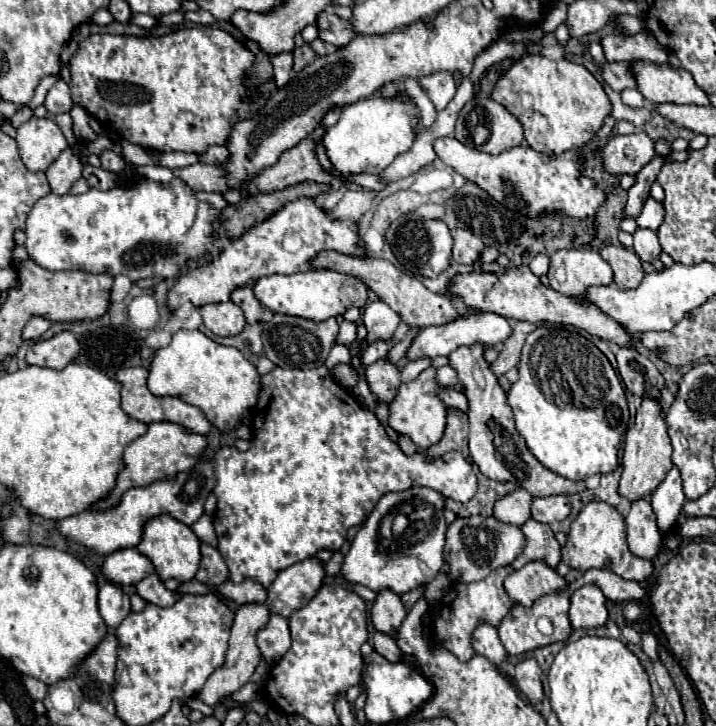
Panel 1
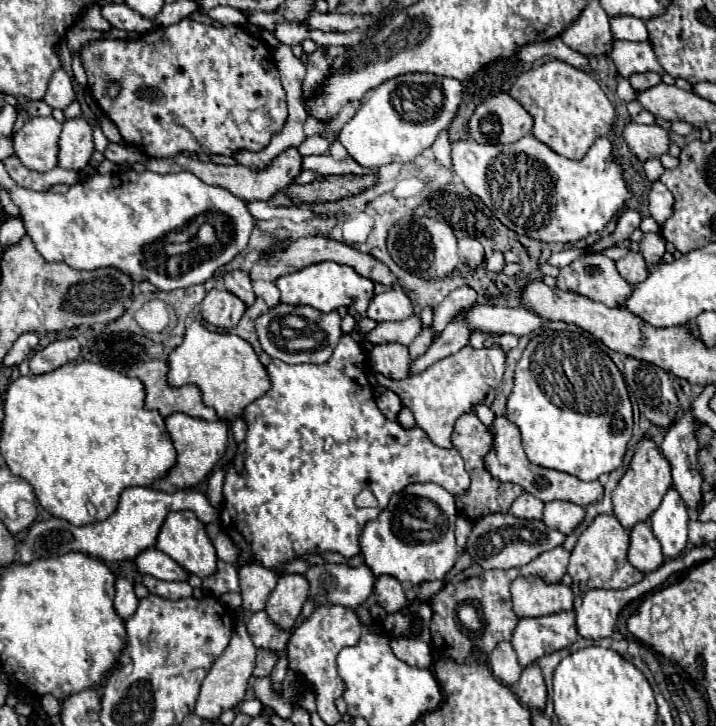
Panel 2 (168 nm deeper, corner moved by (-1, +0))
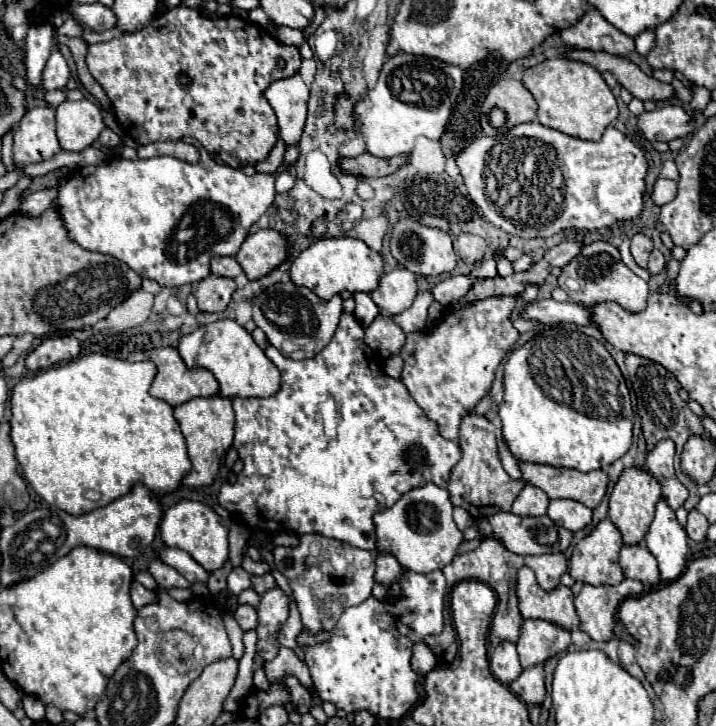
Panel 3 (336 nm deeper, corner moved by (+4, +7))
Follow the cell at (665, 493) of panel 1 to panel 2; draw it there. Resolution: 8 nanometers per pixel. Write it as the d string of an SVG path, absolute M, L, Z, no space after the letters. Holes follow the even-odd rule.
M670 488L650 516L650 526L658 542L662 544L662 554L666 558L680 556L688 546L688 512L674 488Z

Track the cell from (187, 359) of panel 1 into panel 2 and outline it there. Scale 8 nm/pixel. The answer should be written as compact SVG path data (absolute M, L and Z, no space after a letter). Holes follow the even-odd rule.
M194 320L188 326L184 342L170 352L168 364L168 384L174 388L180 388L184 384L196 384L204 394L204 404L214 408L218 418L222 420L238 418L250 402L270 390L268 372L258 360L254 348L236 334L206 330L200 320Z

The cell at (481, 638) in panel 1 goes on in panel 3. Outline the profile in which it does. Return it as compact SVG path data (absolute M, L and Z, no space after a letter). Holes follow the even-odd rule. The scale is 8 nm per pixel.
M503 641L503 643L499 643L497 647L491 649L489 667L491 667L491 673L495 675L495 679L505 683L505 685L515 681L519 677L519 673L523 671L523 667L519 665L515 645L509 643L509 641Z

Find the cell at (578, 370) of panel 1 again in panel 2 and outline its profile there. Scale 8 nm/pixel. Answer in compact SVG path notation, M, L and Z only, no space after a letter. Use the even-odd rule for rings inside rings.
M544 330L528 342L516 364L506 418L520 430L524 452L532 464L560 470L580 480L598 480L600 474L620 468L632 438L632 404L620 370L596 340L568 330Z

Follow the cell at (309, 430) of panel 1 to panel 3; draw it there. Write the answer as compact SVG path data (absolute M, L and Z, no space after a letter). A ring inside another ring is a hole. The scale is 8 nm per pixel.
M343 313L341 315L341 321L339 321L339 327L331 339L331 343L315 357L311 359L303 359L303 361L293 361L285 355L281 355L275 347L267 347L265 355L271 359L271 363L279 369L281 373L281 389L271 395L271 397L251 397L251 399L235 399L233 401L233 411L235 411L235 449L239 453L239 457L243 459L245 467L243 471L237 475L237 481L235 483L229 483L225 481L221 485L221 491L219 491L219 505L223 509L227 509L229 513L238 515L241 520L250 525L251 528L255 528L260 531L279 533L279 531L295 531L295 533L317 533L317 535L325 535L325 537L331 537L331 539L337 539L337 541L343 541L347 545L353 545L353 547L359 547L359 549L367 549L367 551L373 551L375 549L375 527L373 527L373 513L375 511L381 511L381 509L387 509L391 507L399 495L415 489L415 487L421 487L423 483L435 483L439 487L445 487L447 485L447 479L451 475L451 469L453 465L461 459L461 451L459 451L459 443L457 441L447 441L443 439L439 433L437 433L437 427L435 423L431 423L423 409L411 399L409 391L403 387L403 383L399 379L391 379L383 373L383 359L373 351L369 349L365 343L363 343L363 327L361 323L349 315L349 313ZM327 399L333 399L335 405L337 405L337 411L341 415L341 421L337 425L337 437L331 439L323 433L323 419L321 419L321 409L319 405Z

